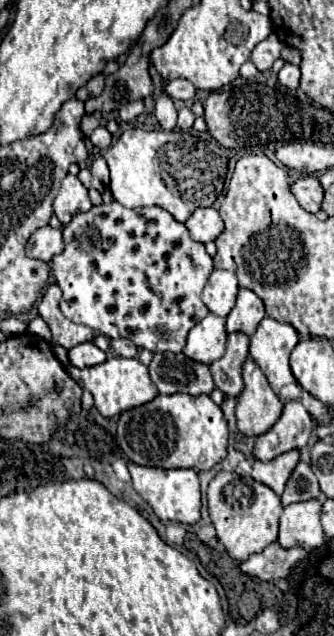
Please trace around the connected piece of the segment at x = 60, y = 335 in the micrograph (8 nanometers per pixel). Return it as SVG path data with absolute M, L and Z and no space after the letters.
M56 284L48 286L48 290L44 292L42 296L42 302L38 306L38 314L44 318L44 322L50 326L52 330L52 344L58 344L66 350L82 344L82 342L90 342L94 340L94 330L88 328L88 326L80 326L80 324L74 324L72 320L68 320L60 308L58 308L58 302L60 302L60 288Z

